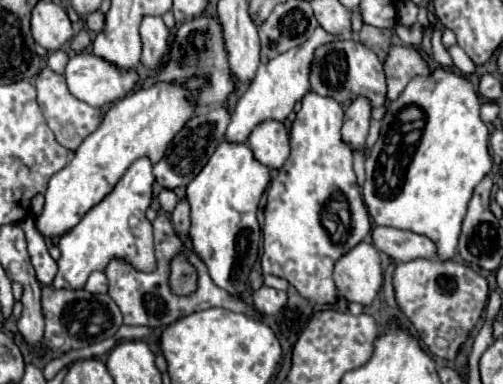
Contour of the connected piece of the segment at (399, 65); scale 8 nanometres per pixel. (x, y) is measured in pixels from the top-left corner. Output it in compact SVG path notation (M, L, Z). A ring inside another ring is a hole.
M394 45L390 49L388 59L384 61L384 71L386 71L386 81L388 81L388 99L396 99L414 75L430 73L428 63L420 55L420 51L408 45Z

